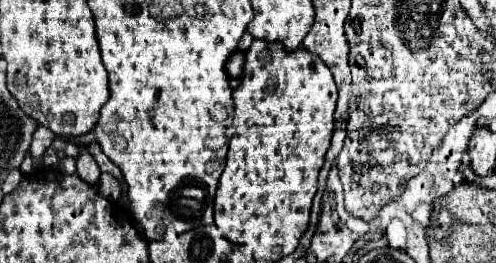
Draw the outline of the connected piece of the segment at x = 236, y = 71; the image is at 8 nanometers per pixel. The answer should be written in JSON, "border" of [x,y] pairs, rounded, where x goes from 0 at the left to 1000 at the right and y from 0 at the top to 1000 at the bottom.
{"border":[[[476,190],[472,213],[464,213],[460,243],[456,243],[456,266],[464,289],[480,297],[488,281],[488,259],[492,259],[492,198],[488,190]]]}

